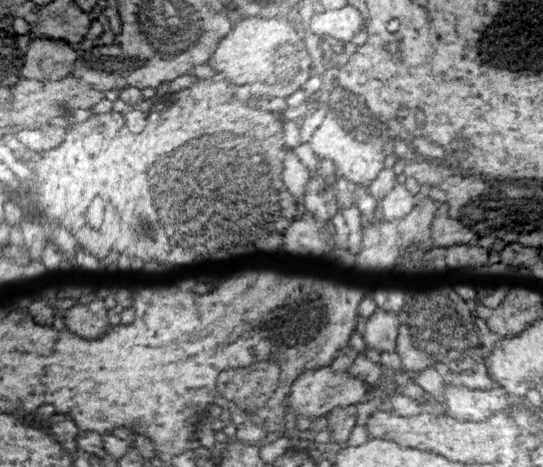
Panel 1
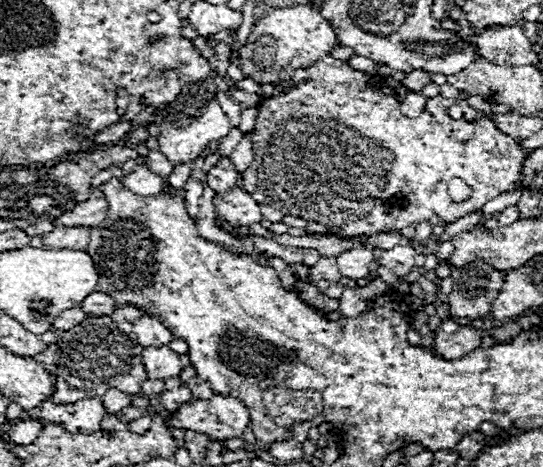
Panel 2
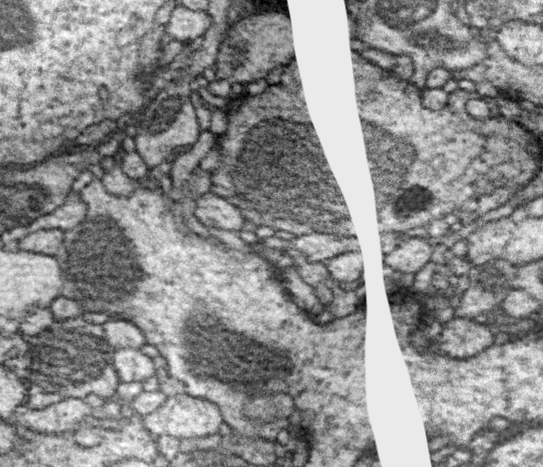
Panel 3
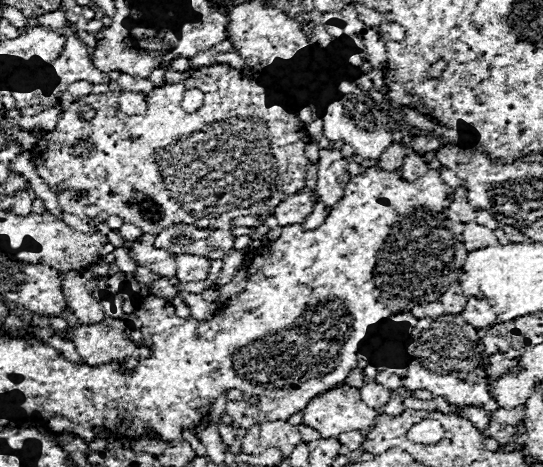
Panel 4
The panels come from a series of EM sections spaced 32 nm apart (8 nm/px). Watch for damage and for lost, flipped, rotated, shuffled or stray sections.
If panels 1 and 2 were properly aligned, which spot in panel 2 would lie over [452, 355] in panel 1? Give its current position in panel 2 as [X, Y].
[88, 375]

